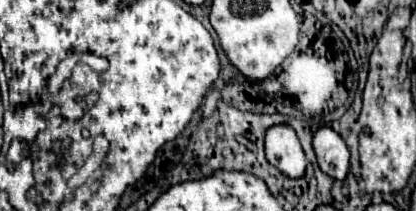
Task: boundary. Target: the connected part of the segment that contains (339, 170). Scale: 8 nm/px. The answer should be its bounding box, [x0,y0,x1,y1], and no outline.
[313,127,349,181]

